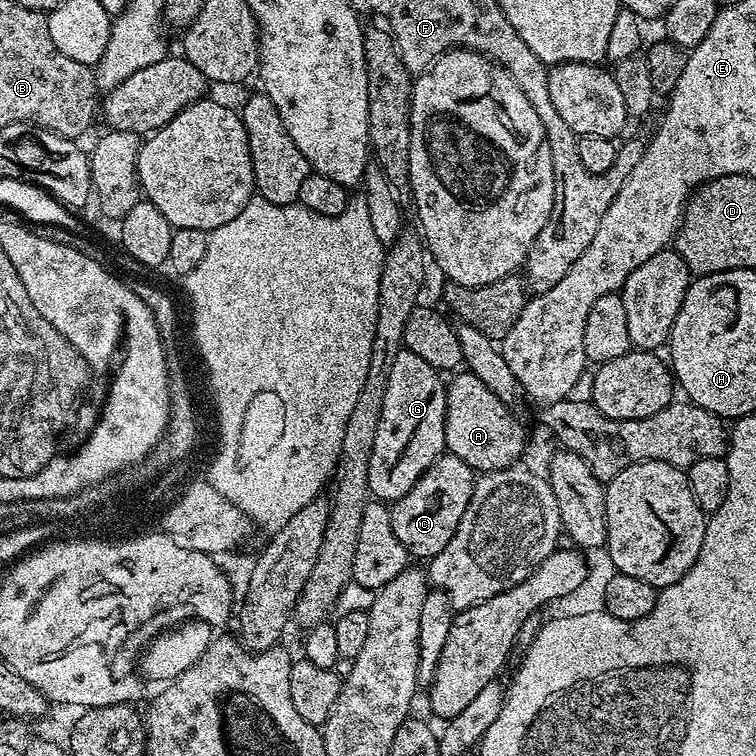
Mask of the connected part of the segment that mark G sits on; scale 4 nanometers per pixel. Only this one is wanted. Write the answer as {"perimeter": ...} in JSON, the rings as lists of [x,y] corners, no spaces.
{"perimeter":[[[407,350],[398,354],[390,367],[381,417],[369,460],[368,491],[377,501],[395,502],[405,496],[410,486],[414,486],[414,482],[426,474],[430,465],[445,455],[447,393],[441,373],[430,366],[430,362]]]}

